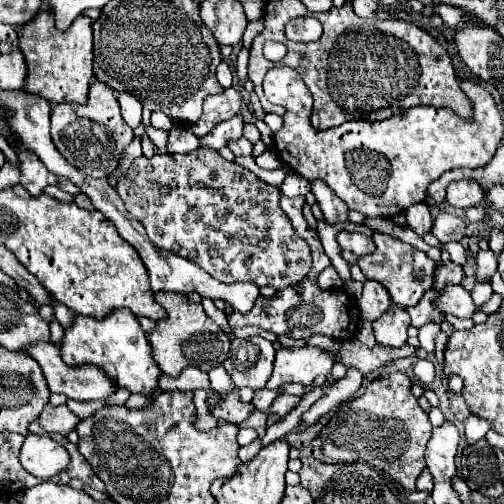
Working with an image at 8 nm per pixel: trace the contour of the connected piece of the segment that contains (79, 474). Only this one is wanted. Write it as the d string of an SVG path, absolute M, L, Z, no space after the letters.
M65 442L65 448L67 448L69 454L71 454L71 464L69 464L67 470L63 470L63 472L59 472L59 474L55 476L55 482L57 482L57 484L69 484L71 478L79 478L81 482L89 484L91 488L95 488L95 490L107 494L105 484L97 478L97 474L95 474L93 468L89 466L89 462L79 454L77 446L71 444L71 442Z

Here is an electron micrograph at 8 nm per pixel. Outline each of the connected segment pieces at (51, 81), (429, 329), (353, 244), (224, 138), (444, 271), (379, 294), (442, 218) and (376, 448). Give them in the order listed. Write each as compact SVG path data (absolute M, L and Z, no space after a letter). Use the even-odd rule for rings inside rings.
M43 10L35 16L33 22L17 30L19 50L27 62L27 80L23 90L37 94L47 102L77 102L85 104L89 82L93 78L93 20L77 18L67 32L57 32L53 28L53 14Z
M425 324L425 326L419 330L417 338L419 338L419 344L421 344L421 348L423 348L425 352L429 352L429 354L435 352L435 336L439 334L439 331L439 324Z
M341 230L337 234L337 242L343 250L349 250L357 256L365 256L369 252L375 250L375 244L373 240L367 236L367 234L361 234L361 232L347 232L347 230Z
M237 114L229 120L219 122L209 134L205 134L201 140L201 146L219 150L219 148L227 146L229 140L237 140L241 136L243 136L243 118L241 118L241 114Z
M449 262L449 264L441 264L437 268L437 280L435 280L435 288L439 292L445 290L447 284L461 284L461 280L465 278L463 274L463 268L455 262Z
M367 280L363 284L363 294L361 298L357 300L357 308L359 308L359 314L363 320L377 320L387 308L391 306L391 300L389 300L389 294L385 292L385 288L373 280Z
M447 212L437 214L433 220L433 230L431 234L441 242L453 242L453 240L463 240L465 238L465 222L457 216L451 216Z
M393 372L373 380L363 396L341 404L335 416L317 434L323 442L323 454L341 464L369 464L373 470L389 474L407 492L413 492L415 480L427 468L425 448L431 438L431 422L411 394L411 386L413 382L407 374Z

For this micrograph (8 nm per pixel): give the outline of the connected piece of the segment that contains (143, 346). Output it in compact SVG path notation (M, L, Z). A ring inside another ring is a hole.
M115 310L105 320L93 320L85 316L75 316L75 324L65 330L65 338L61 344L61 356L65 364L79 368L85 364L93 364L107 372L107 376L119 386L127 388L131 394L153 396L159 388L161 370L151 358L151 346L137 318L129 310Z

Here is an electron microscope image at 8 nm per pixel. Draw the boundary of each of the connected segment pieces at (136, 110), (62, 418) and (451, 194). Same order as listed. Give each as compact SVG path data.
M123 92L123 94L119 94L117 96L117 102L119 102L119 106L121 106L121 114L123 114L123 120L131 126L131 128L135 128L139 122L141 122L141 102L135 98L135 96L131 96L131 94L127 94L127 92Z
M47 404L45 410L39 414L39 424L47 434L61 434L67 436L79 424L79 418L67 406L51 406Z
M451 182L447 186L447 194L445 200L453 206L453 208L471 208L483 202L481 190L473 184L473 182Z

